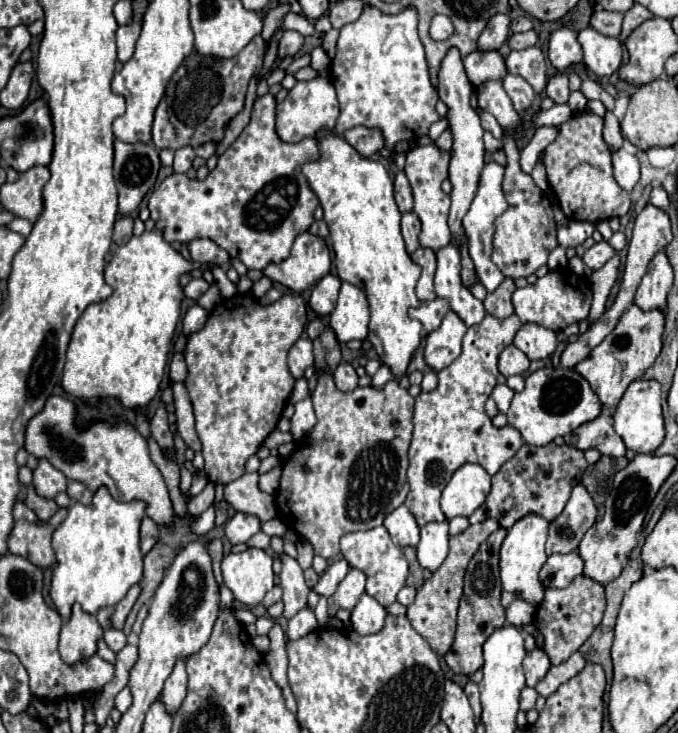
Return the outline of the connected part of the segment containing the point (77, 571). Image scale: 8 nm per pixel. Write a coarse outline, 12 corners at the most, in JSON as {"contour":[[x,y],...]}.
{"contour":[[106,486],[52,536],[50,598],[96,614],[140,582],[146,502]]}

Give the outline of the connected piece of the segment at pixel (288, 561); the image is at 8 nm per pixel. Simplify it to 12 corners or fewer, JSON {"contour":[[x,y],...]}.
{"contour":[[282,556],[284,618],[306,608],[310,588],[302,568]]}

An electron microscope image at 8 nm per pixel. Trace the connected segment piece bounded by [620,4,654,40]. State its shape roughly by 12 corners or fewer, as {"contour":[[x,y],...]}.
{"contour":[[634,4],[624,14],[622,36],[628,36],[642,22],[654,18],[654,14],[642,4]]}

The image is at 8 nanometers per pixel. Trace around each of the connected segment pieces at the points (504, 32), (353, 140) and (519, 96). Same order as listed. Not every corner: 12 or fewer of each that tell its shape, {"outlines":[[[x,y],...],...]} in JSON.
{"outlines":[[[492,16],[478,40],[482,52],[500,50],[510,34],[510,18]],[[354,126],[344,132],[362,156],[384,148],[380,128]],[[508,74],[504,90],[518,112],[532,106],[534,90],[522,76]]]}

